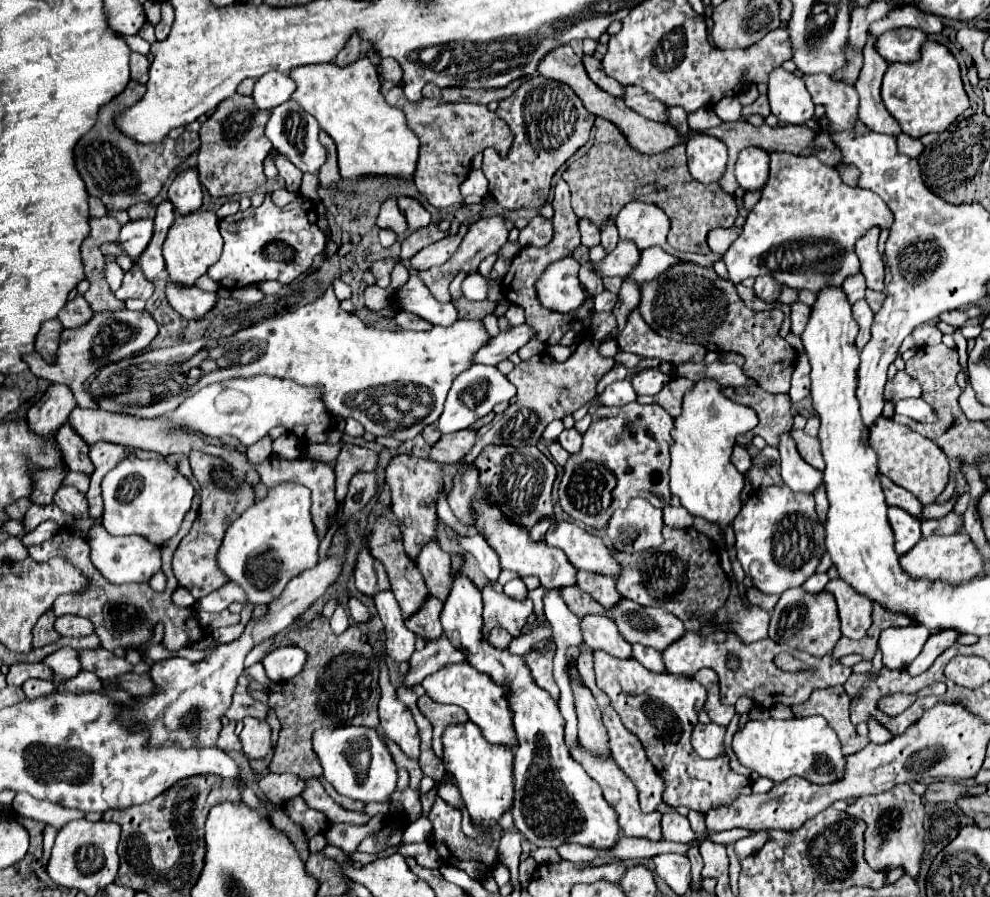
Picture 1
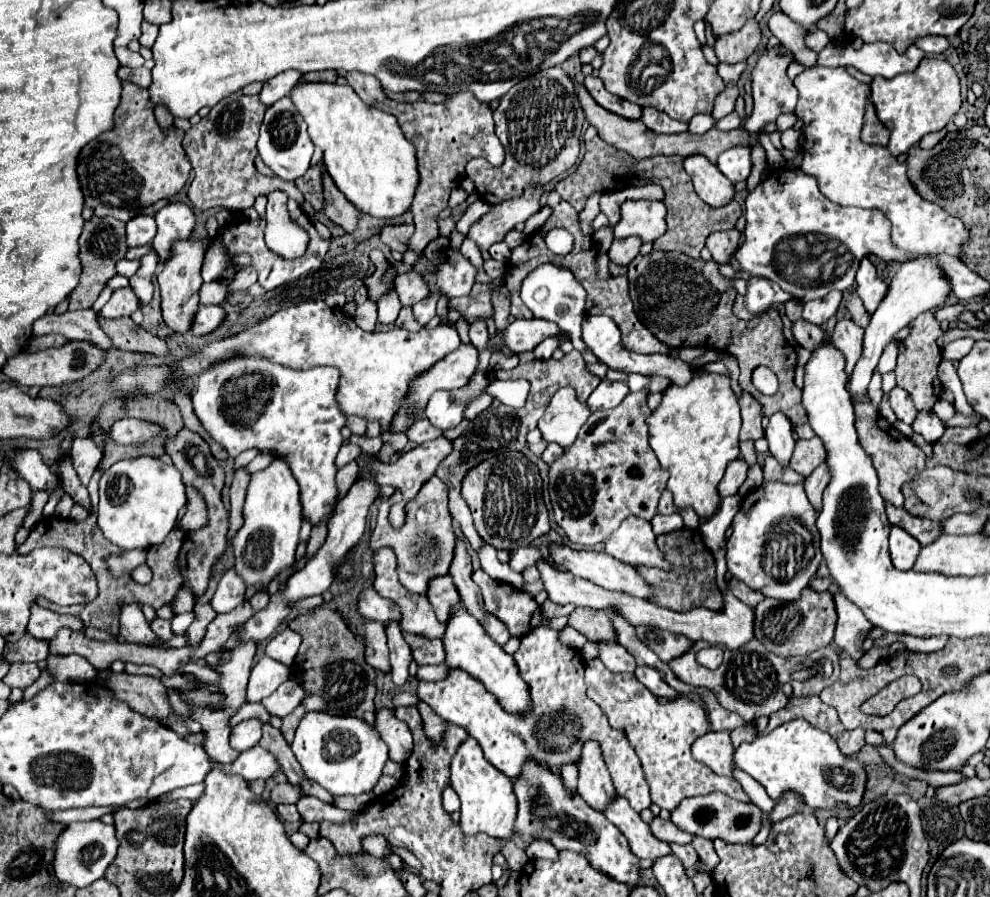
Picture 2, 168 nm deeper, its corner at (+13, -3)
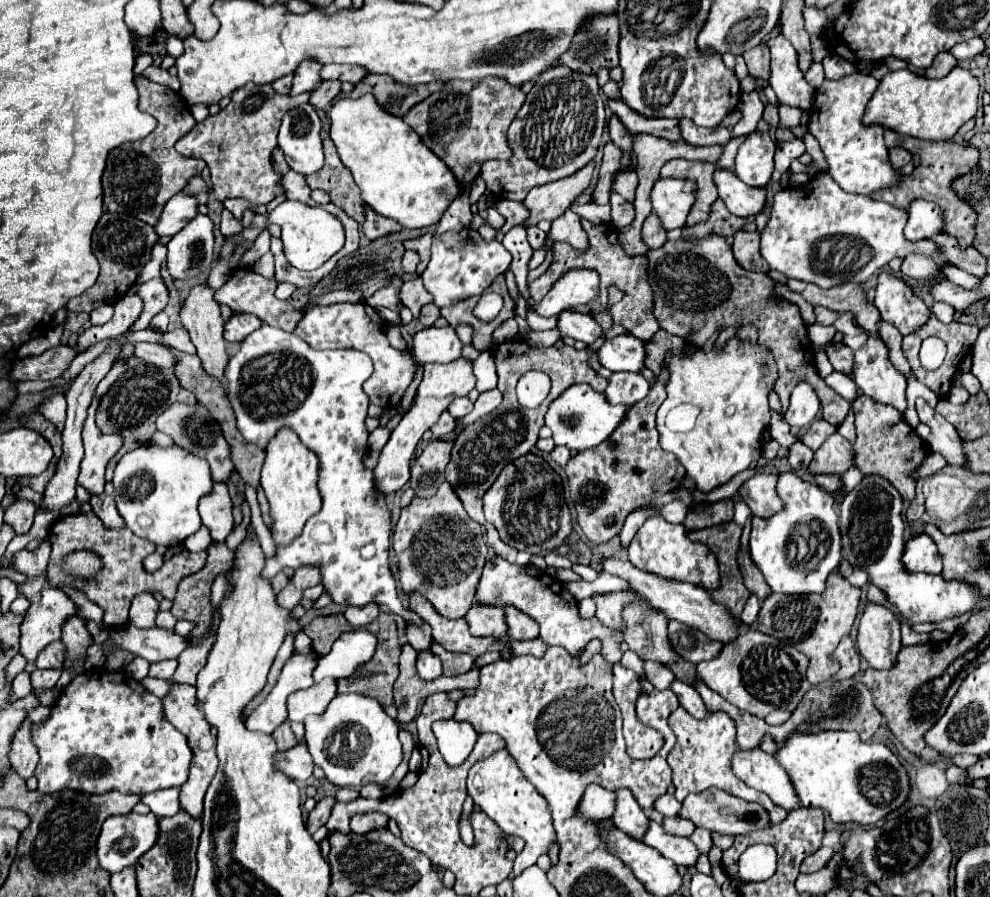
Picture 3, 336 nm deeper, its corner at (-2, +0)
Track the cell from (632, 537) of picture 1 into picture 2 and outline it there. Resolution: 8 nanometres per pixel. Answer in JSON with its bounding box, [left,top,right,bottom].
[606,518,672,570]

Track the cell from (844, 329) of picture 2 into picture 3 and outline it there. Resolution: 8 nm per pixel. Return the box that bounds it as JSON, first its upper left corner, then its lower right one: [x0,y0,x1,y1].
[853,335,905,411]

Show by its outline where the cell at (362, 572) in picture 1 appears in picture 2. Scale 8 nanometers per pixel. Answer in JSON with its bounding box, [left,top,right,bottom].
[358,588,402,626]

